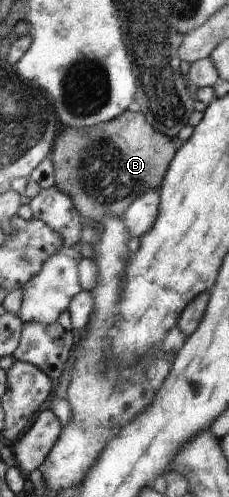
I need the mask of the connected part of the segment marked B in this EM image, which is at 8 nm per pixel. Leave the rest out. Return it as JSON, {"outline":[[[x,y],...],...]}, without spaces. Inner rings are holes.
{"outline":[[[132,109],[98,126],[66,128],[53,144],[49,157],[54,163],[54,185],[72,199],[83,217],[97,223],[107,216],[121,217],[135,199],[146,191],[159,190],[165,181],[166,171],[176,154],[175,147],[165,134],[161,135],[151,123],[145,123],[145,116]]]}

